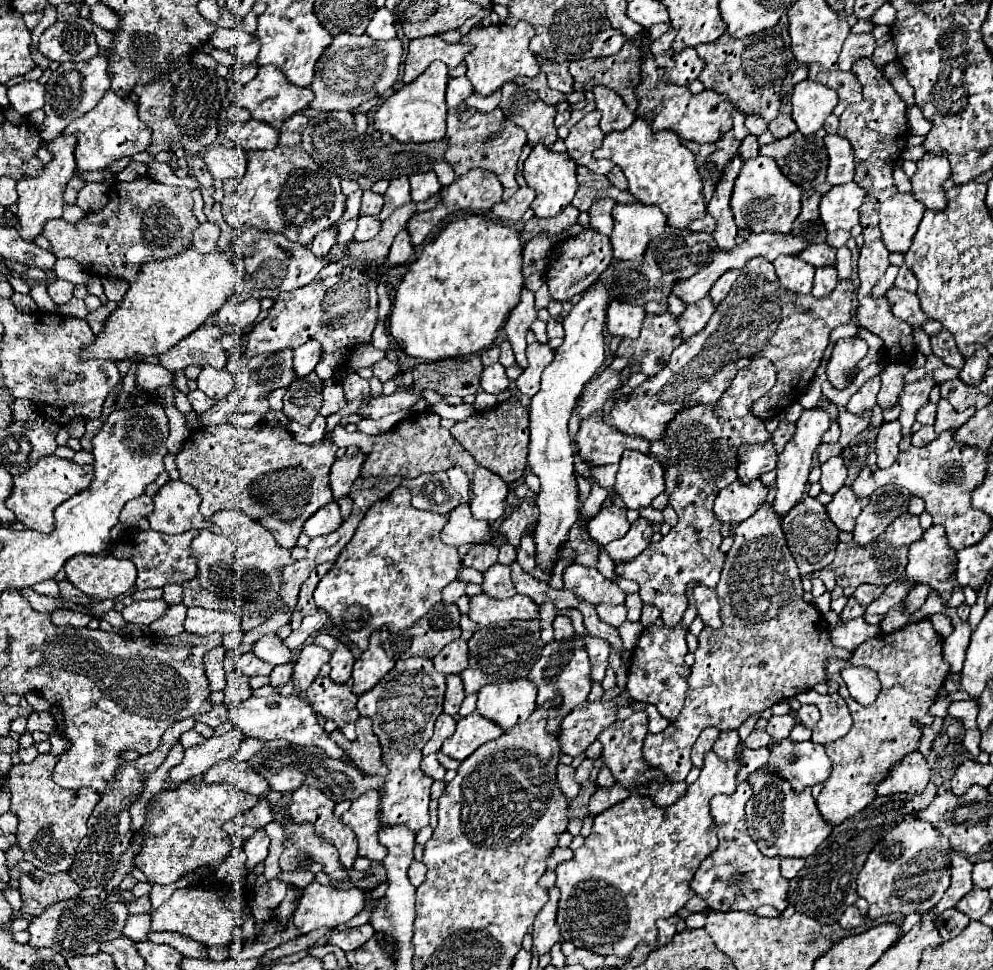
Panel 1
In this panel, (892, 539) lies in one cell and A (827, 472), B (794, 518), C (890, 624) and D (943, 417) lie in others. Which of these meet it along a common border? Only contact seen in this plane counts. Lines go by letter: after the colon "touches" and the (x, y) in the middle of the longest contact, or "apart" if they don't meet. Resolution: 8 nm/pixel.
A: apart
B: touches (834, 554)
C: apart
D: apart

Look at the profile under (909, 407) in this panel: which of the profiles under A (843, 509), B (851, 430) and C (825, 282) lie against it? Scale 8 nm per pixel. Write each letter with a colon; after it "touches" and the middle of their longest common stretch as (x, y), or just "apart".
A: apart
B: apart
C: apart

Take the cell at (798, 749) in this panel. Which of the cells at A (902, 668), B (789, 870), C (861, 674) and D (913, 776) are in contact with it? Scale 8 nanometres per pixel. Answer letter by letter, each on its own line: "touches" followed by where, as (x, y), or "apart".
A: touches (831, 768)
B: apart
C: apart
D: apart

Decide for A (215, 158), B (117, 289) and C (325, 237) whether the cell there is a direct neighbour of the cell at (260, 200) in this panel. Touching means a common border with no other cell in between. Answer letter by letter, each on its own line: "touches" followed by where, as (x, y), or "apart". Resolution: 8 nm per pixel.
A: touches (243, 173)
B: apart
C: touches (317, 233)

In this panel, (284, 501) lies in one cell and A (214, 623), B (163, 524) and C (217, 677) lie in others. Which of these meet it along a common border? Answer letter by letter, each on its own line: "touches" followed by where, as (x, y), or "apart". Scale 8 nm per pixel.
A: apart
B: touches (199, 496)
C: apart

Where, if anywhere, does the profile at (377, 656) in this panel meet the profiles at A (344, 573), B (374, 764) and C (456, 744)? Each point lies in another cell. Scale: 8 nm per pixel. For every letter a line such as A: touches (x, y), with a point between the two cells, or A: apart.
A: touches (369, 637)
B: apart
C: apart

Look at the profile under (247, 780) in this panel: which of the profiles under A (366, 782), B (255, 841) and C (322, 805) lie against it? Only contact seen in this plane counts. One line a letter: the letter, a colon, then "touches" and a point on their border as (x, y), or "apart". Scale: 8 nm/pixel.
A: touches (259, 774)
B: apart
C: apart

